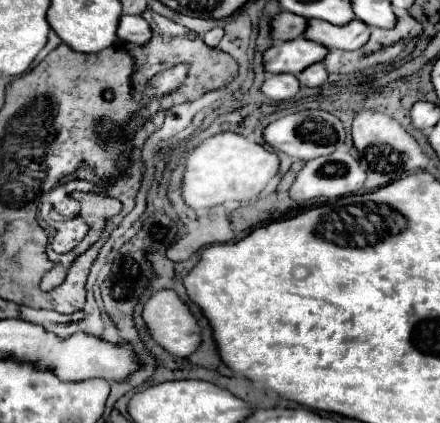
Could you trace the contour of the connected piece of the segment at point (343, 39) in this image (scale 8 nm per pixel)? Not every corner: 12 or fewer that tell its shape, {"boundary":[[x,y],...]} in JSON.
{"boundary":[[309,19],[305,39],[353,51],[371,35],[359,19],[345,27]]}

